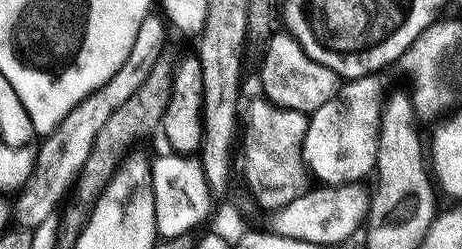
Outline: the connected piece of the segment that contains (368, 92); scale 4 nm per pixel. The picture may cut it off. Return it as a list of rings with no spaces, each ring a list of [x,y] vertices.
[[[367,77],[353,80],[354,91],[339,90],[338,98],[320,105],[320,109],[312,112],[307,120],[304,141],[302,142],[302,164],[305,170],[315,175],[319,184],[327,187],[354,185],[376,167],[376,151],[378,145],[378,117],[380,114],[380,95],[378,99],[377,78]]]

